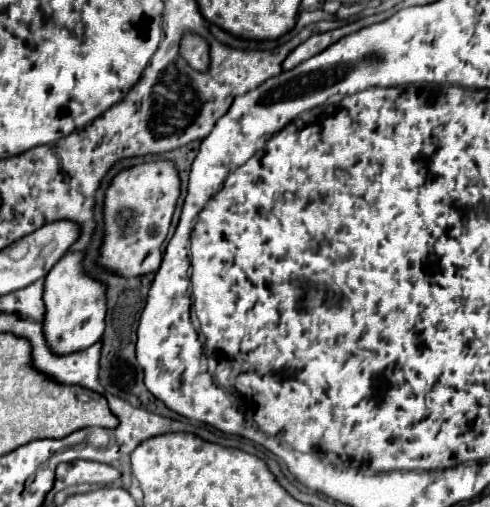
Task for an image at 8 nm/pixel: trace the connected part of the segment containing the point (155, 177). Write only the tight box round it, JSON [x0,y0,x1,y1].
[100,162,180,276]

